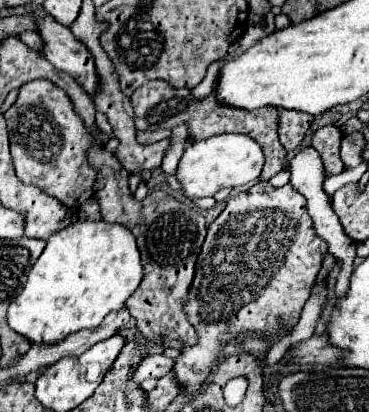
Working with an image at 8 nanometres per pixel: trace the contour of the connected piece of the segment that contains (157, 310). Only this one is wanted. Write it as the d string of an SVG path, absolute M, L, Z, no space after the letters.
M92 147L90 163L98 171L94 195L98 197L102 219L108 223L118 223L128 227L136 237L142 255L142 267L144 267L142 283L126 299L126 307L130 309L130 315L138 323L138 333L148 343L162 347L184 349L198 343L198 335L190 325L182 307L188 301L190 285L196 271L196 259L200 255L200 247L206 237L204 217L200 215L200 211L192 207L192 203L174 199L160 189L148 193L144 201L136 201L128 191L130 173L126 173L120 161L106 149Z

